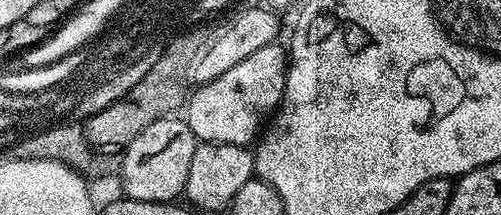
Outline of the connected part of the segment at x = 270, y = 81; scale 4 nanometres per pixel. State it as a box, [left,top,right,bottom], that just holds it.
[184,42,288,145]

